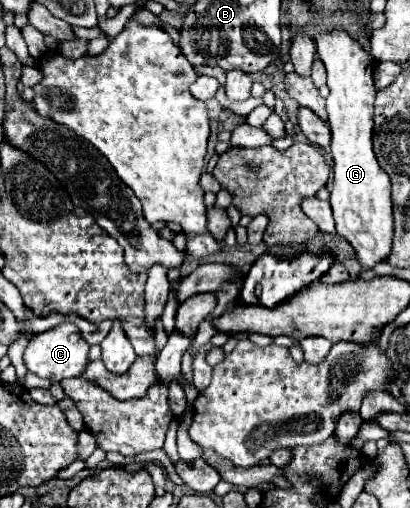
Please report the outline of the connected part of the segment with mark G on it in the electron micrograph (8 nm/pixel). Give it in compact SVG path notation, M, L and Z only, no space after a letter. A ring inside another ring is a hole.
M344 30L320 32L316 46L318 58L328 70L330 88L326 110L332 130L330 152L334 158L334 188L330 194L330 204L334 210L336 232L350 242L362 270L372 270L378 262L388 258L394 238L390 178L380 168L372 150L372 114L376 96L374 60Z

